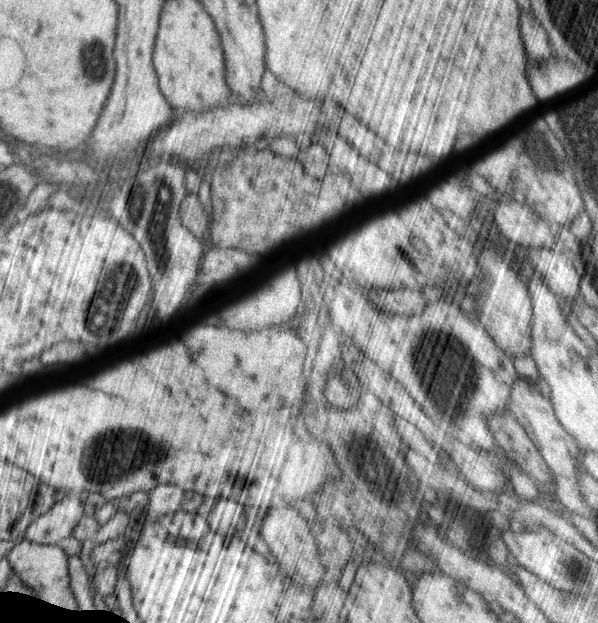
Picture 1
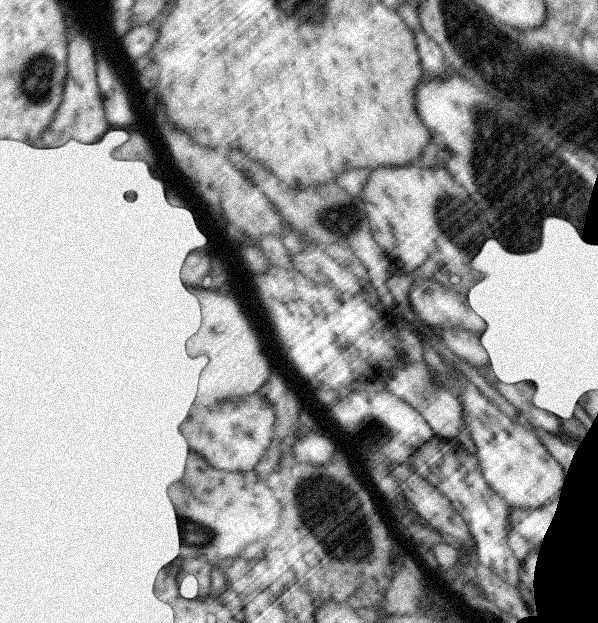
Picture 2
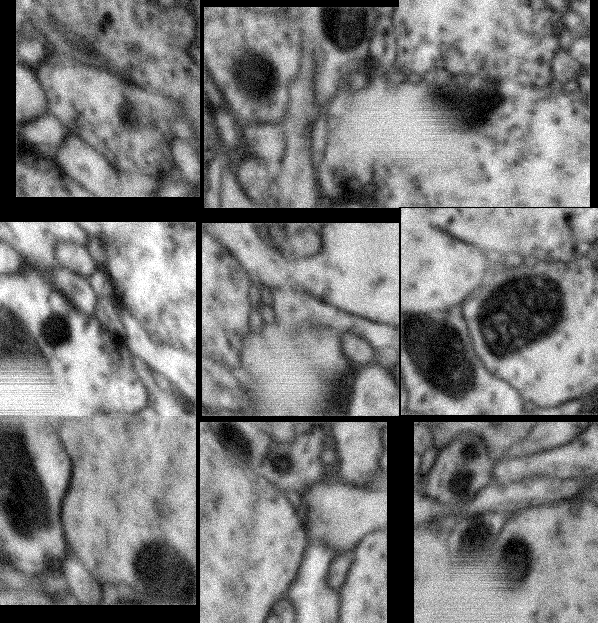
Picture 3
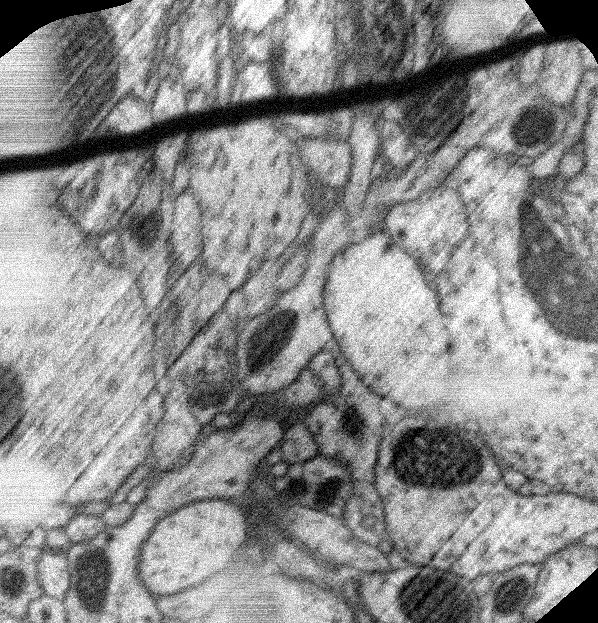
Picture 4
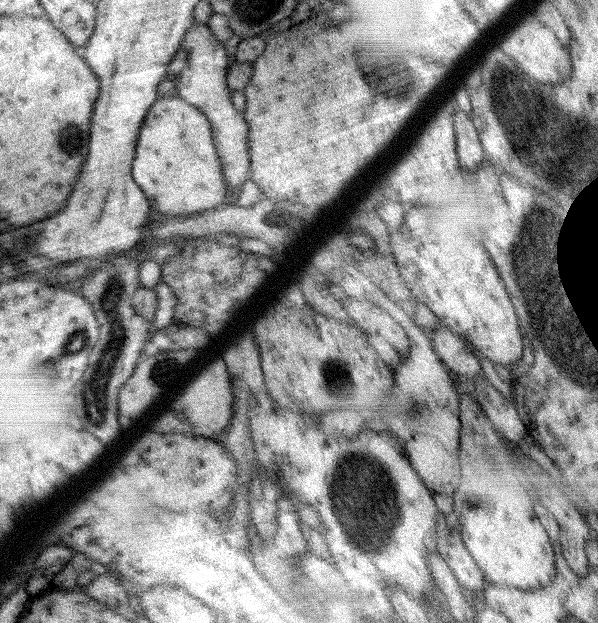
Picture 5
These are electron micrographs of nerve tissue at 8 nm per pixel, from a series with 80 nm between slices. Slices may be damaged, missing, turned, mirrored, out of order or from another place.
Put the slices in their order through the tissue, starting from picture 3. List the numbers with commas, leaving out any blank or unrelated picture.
3, 4, 2, 1, 5

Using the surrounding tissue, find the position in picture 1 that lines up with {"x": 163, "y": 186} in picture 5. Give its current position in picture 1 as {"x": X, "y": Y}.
{"x": 186, "y": 91}

